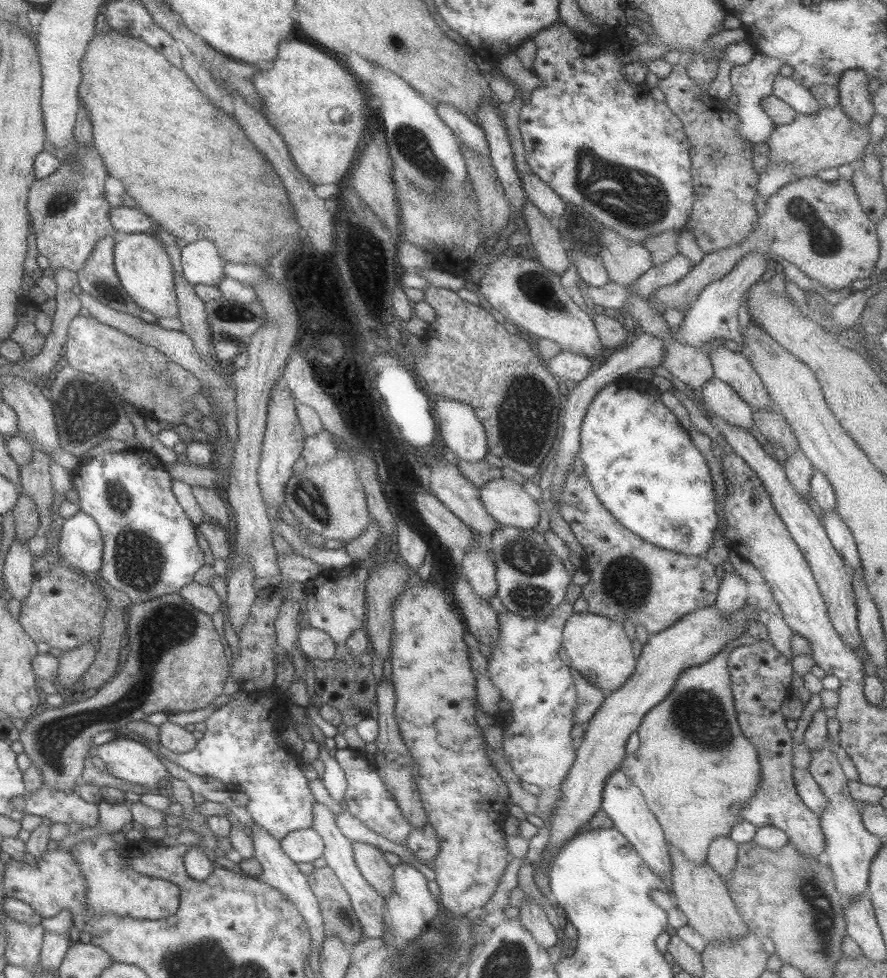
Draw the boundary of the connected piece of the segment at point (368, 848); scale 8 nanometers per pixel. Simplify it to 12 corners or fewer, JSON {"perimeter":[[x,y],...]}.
{"perimeter":[[353,842],[362,876],[386,900],[394,867],[383,850]]}

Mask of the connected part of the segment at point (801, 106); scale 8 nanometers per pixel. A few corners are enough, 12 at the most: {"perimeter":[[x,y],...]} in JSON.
{"perimeter":[[775,76],[773,95],[797,113],[821,107],[810,89],[791,76]]}

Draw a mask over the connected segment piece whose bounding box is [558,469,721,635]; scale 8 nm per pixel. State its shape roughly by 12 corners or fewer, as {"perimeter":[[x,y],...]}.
{"perimeter":[[589,477],[559,513],[583,547],[588,611],[658,634],[715,605],[705,556],[629,531]]}

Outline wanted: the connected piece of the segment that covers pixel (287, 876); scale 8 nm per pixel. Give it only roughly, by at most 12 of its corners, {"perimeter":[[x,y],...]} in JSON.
{"perimeter":[[258,823],[251,830],[257,878],[280,890],[308,925],[313,952],[326,935],[307,876],[280,840]]}

